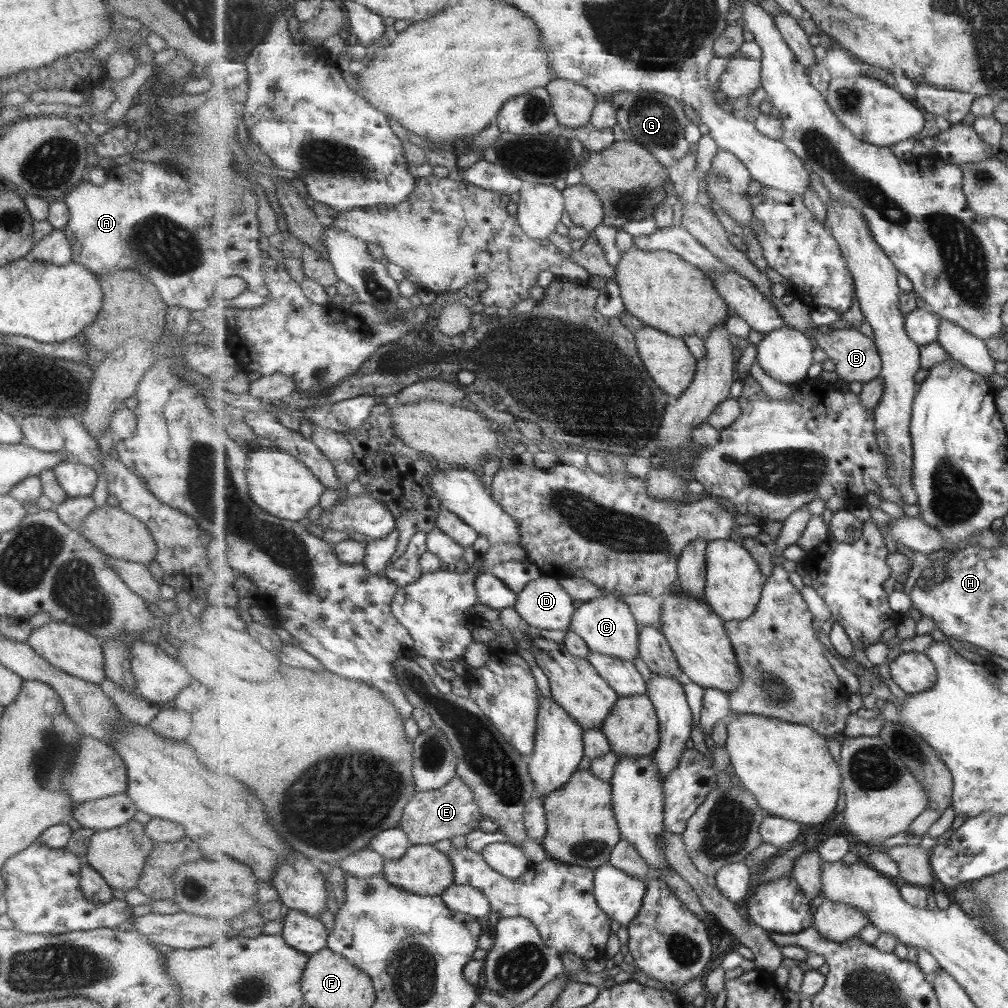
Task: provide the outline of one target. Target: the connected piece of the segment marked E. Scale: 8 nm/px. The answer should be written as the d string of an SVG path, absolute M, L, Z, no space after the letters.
M457 775L447 786L435 791L416 792L414 798L403 811L400 828L407 833L413 845L433 845L440 840L450 840L466 836L479 829L483 810L475 799L475 792Z

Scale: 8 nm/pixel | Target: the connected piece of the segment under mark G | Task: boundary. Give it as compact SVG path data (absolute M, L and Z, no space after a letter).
M655 91L619 92L612 97L617 109L618 125L623 130L623 137L645 146L658 158L663 166L673 166L691 152L691 143L685 138L689 120L685 116L681 101Z

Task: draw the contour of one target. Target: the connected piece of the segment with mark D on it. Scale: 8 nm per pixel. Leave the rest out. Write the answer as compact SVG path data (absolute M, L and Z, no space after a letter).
M543 574L519 593L514 608L530 625L541 630L569 631L576 611L573 601L558 579Z

